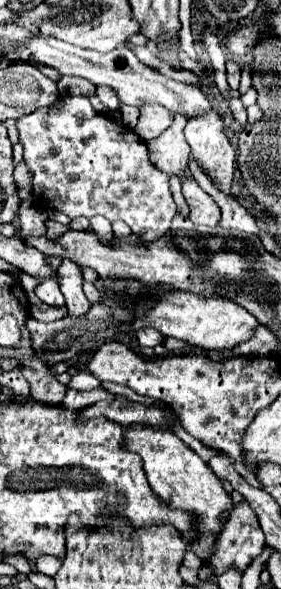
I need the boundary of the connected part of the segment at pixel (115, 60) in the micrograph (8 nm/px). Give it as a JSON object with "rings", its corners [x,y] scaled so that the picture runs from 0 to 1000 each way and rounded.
{"rings":[[[178,59],[107,63],[85,70],[85,76],[107,83],[121,104],[199,117],[214,127],[278,127],[327,138],[335,144],[384,144],[406,151],[420,168],[441,171],[448,178],[498,182],[512,171],[555,171],[619,192],[662,192],[662,199],[690,199],[698,192],[747,185],[747,171],[726,165],[726,158],[705,148],[669,148],[655,141],[612,138],[605,131],[498,107],[491,97],[448,80],[413,80],[391,90],[349,90],[349,87],[249,76],[235,70],[206,70],[199,63],[178,63]]]}

